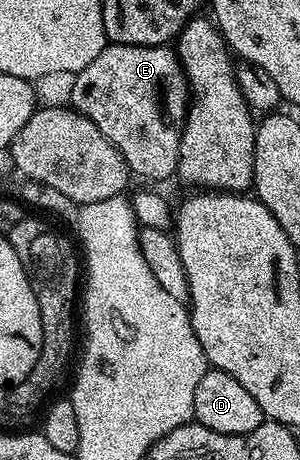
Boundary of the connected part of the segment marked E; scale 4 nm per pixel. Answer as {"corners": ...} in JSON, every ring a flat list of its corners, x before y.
{"corners":[[111,42,97,60,70,79,70,109,101,128,101,136,121,152,128,171,159,182,176,173,179,136,187,116,189,91,178,53,166,46,126,46]]}

